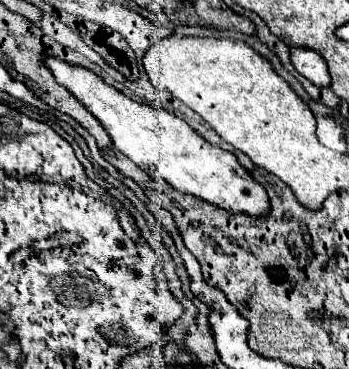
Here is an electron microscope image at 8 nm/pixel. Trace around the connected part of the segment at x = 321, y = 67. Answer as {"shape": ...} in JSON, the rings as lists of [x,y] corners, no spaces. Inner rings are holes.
{"shape":[[[291,47],[291,63],[313,85],[327,87],[331,83],[331,75],[329,75],[327,65],[319,53],[305,49],[305,47]]]}

